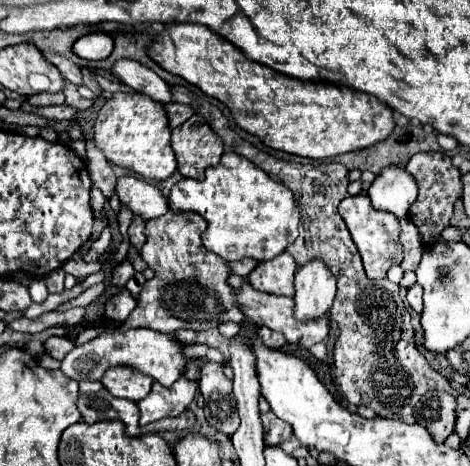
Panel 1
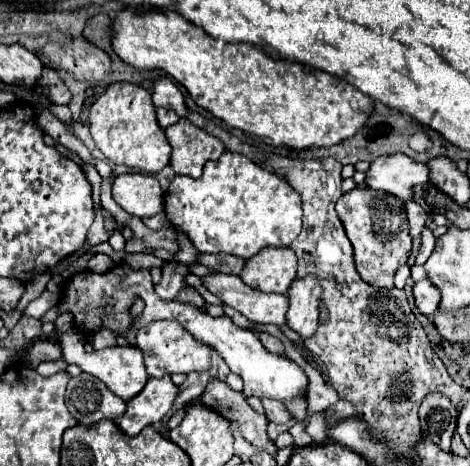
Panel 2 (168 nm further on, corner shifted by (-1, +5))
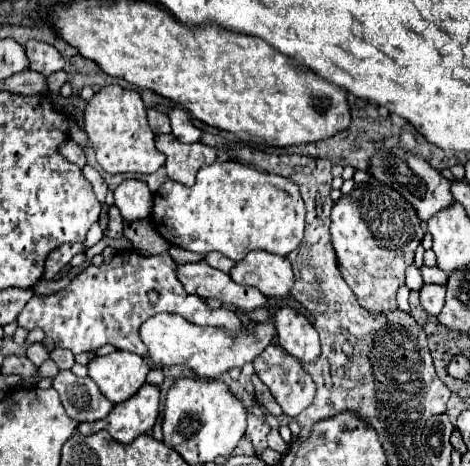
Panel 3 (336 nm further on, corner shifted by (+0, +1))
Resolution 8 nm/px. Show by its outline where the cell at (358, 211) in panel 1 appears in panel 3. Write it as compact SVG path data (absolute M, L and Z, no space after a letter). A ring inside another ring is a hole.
M383 183L357 185L331 209L331 245L339 271L359 305L371 313L391 313L397 309L395 293L405 285L405 269L413 265L423 235L425 231L415 207Z

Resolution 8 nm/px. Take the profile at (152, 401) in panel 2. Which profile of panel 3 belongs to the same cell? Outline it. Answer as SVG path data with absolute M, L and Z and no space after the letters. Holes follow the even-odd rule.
M143 385L133 397L117 403L111 413L95 423L79 423L81 435L97 433L101 427L119 443L131 443L135 437L147 433L159 415L159 387Z

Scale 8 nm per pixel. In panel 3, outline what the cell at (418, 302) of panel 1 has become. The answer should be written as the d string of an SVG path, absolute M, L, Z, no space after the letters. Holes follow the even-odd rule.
M423 285L421 293L421 305L429 315L439 315L445 303L445 287L443 285Z

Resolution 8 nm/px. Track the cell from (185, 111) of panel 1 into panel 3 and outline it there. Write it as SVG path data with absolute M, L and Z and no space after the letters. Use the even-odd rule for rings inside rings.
M147 109L147 119L149 119L149 127L153 129L155 135L171 133L169 117L167 117L165 113L159 113L159 111L155 111L155 109Z

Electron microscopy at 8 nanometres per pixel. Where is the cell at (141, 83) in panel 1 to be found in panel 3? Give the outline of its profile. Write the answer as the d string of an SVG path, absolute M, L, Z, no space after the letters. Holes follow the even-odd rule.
M171 109L169 113L171 119L171 127L173 127L173 135L181 141L181 143L197 143L201 141L201 129L197 129L189 115L183 109Z

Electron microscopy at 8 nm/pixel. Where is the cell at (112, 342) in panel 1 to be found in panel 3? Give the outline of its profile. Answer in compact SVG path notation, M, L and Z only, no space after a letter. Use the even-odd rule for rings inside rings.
M159 313L147 319L145 325L141 325L141 339L149 347L149 357L155 363L161 363L165 367L183 363L195 375L205 379L213 379L233 367L243 367L245 363L251 363L253 357L259 355L273 341L275 333L275 321L255 323L255 327L243 327L237 335L231 335L225 329L193 325L183 317L171 313Z

